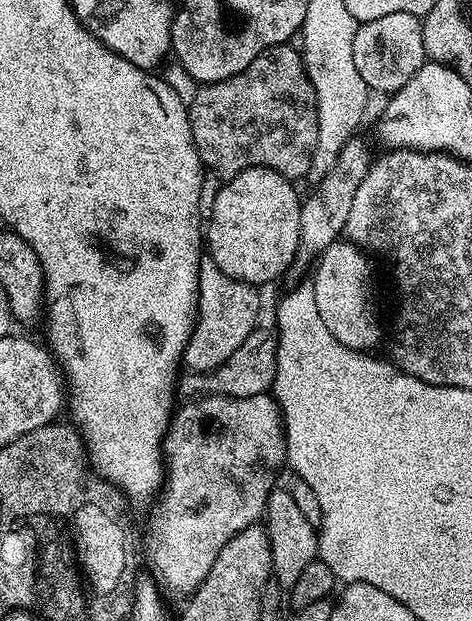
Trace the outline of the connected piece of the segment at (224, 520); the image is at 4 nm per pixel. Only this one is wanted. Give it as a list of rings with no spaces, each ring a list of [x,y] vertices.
[[[267,393],[249,397],[205,395],[192,398],[190,401],[184,403],[183,408],[180,406],[178,410],[172,414],[171,424],[167,427],[167,435],[163,438],[163,461],[165,464],[165,482],[161,487],[161,498],[163,497],[163,500],[159,503],[159,515],[155,515],[151,519],[151,536],[147,539],[147,563],[151,566],[152,572],[150,571],[150,574],[153,576],[156,584],[158,584],[168,596],[171,594],[190,597],[191,594],[199,588],[201,581],[205,581],[205,573],[209,573],[213,561],[217,561],[217,553],[221,553],[223,546],[226,545],[238,531],[252,526],[252,524],[264,514],[267,494],[277,483],[277,481],[275,481],[275,474],[277,474],[282,467],[285,467],[287,437],[283,429],[283,412],[279,410],[279,404],[275,402],[274,398]]]

